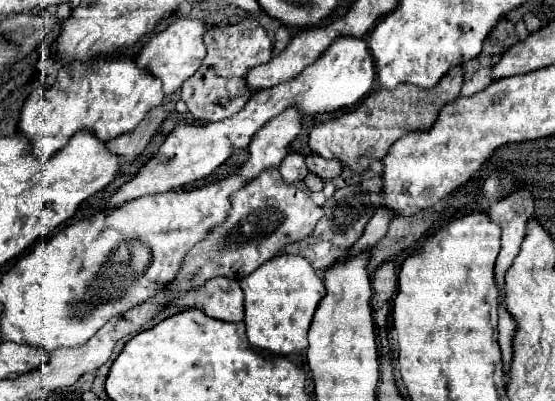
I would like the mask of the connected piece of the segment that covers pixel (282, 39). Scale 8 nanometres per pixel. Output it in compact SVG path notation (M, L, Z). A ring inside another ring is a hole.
M280 26L275 34L274 51L275 53L281 52L285 49L286 44L290 41L290 33L285 26Z

